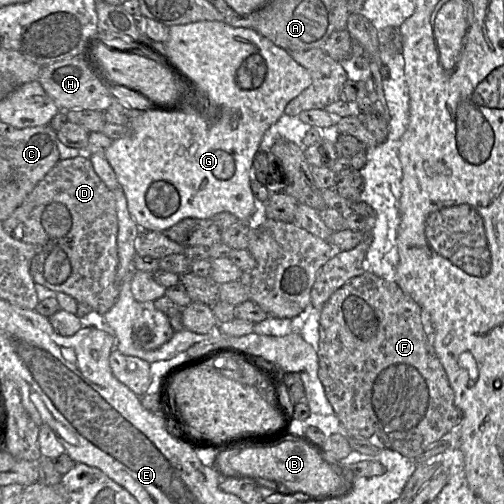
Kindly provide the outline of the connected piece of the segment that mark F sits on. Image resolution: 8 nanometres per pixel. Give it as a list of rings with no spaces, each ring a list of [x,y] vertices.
[[[364,272],[348,280],[323,305],[320,311],[317,350],[319,380],[324,387],[328,401],[334,409],[334,414],[338,417],[349,435],[363,437],[380,449],[390,449],[413,460],[427,450],[429,446],[449,433],[453,427],[459,427],[462,420],[462,413],[455,405],[454,392],[449,384],[447,375],[431,348],[424,331],[421,314],[422,308],[395,281],[389,281],[373,273]]]

